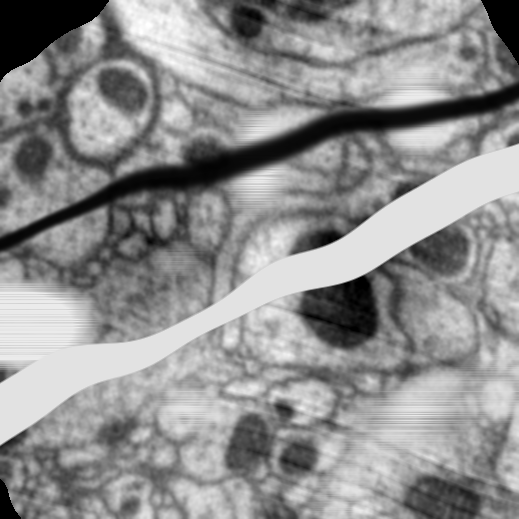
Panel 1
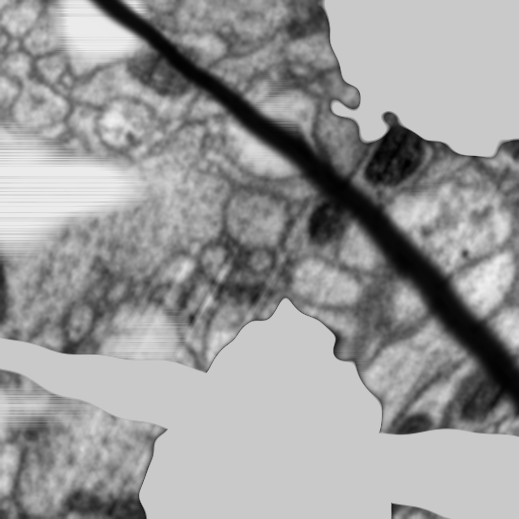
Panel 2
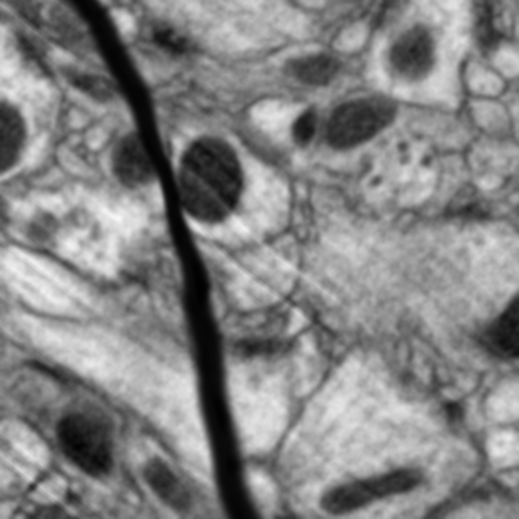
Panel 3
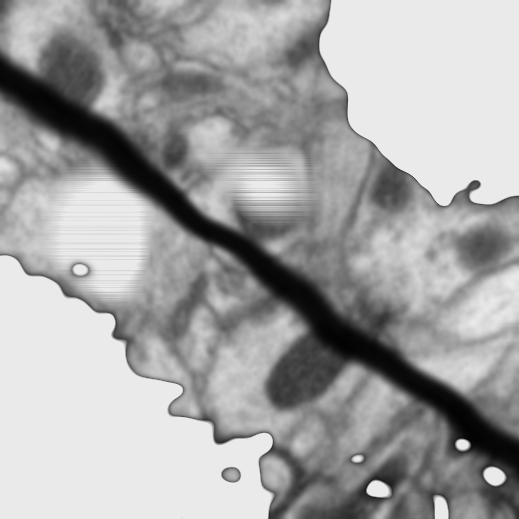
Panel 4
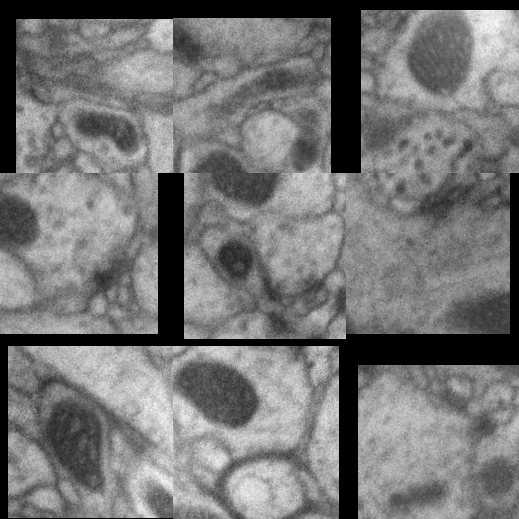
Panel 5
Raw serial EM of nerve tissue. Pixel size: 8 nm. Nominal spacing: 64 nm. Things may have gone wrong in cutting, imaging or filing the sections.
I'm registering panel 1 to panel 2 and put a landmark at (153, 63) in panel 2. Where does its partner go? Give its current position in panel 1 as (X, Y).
(247, 454)

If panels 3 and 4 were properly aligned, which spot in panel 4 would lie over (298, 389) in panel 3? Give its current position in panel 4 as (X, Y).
(199, 365)

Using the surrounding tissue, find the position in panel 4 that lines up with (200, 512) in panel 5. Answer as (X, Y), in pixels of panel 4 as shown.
(319, 501)

